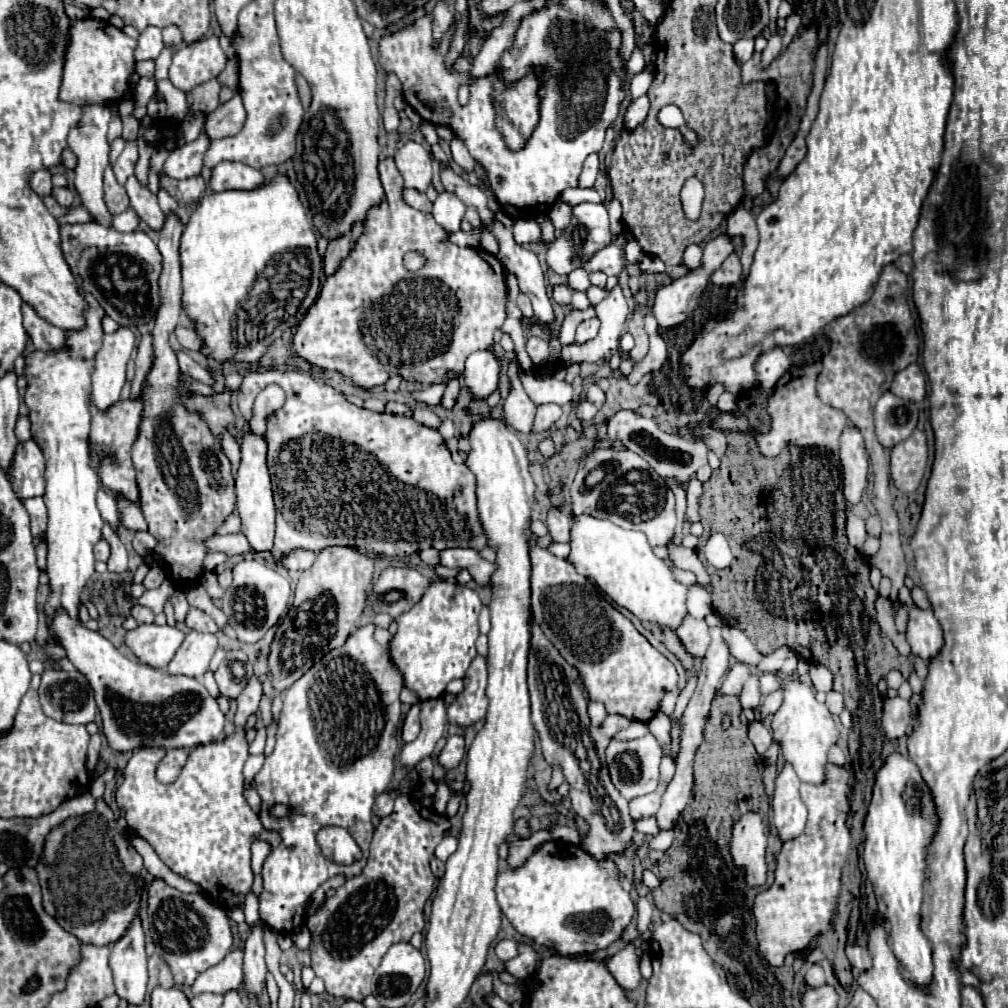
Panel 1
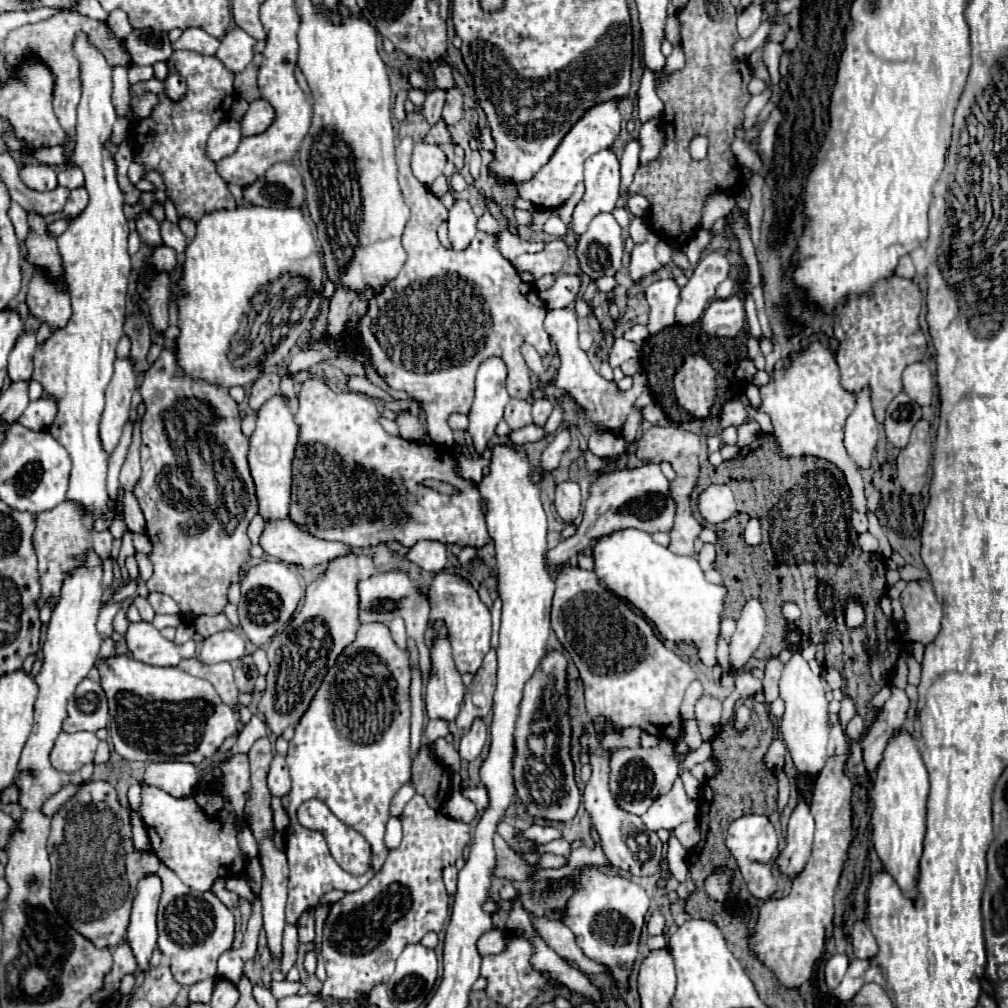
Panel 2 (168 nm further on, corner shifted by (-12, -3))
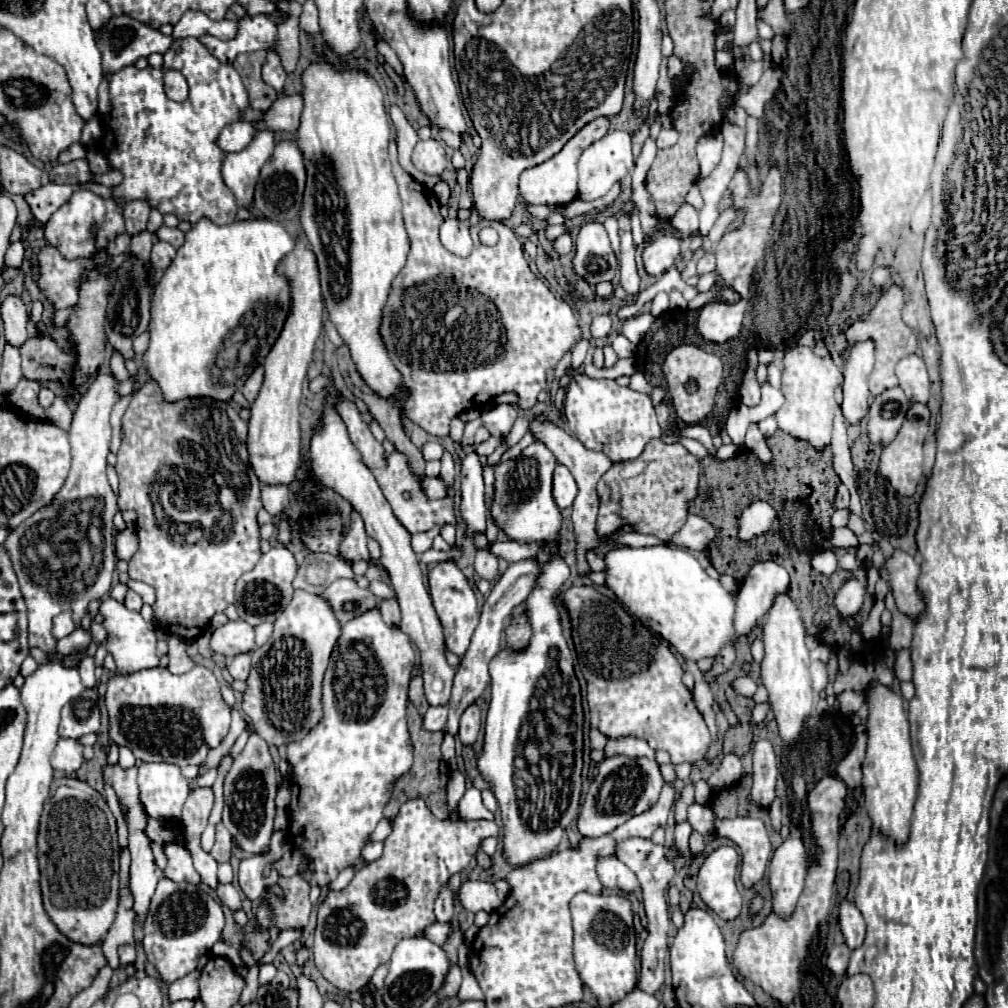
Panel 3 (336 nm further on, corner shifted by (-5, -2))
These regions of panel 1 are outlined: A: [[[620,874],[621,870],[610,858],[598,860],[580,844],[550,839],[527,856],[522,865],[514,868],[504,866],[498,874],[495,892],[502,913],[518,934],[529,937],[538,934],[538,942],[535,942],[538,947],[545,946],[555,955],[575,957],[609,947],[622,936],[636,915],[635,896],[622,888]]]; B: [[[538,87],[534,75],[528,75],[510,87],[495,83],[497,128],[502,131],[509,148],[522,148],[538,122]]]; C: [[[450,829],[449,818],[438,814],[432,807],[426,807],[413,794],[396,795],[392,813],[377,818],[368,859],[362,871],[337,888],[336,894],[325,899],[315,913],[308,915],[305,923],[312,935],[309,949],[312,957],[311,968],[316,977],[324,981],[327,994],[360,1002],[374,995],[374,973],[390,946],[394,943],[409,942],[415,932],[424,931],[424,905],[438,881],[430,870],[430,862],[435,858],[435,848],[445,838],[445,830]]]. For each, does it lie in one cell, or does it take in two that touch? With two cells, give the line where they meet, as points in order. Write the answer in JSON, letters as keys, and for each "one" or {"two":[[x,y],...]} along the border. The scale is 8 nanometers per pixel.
{"A":"one","B":"one","C":"one"}

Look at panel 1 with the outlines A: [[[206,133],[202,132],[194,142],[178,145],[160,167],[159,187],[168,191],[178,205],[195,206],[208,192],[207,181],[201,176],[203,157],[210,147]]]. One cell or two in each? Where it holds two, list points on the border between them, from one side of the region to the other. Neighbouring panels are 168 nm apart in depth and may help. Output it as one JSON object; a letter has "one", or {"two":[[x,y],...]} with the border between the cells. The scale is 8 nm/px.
{"A":{"two":[[200,175],[186,179],[171,178],[167,175],[159,177]]}}

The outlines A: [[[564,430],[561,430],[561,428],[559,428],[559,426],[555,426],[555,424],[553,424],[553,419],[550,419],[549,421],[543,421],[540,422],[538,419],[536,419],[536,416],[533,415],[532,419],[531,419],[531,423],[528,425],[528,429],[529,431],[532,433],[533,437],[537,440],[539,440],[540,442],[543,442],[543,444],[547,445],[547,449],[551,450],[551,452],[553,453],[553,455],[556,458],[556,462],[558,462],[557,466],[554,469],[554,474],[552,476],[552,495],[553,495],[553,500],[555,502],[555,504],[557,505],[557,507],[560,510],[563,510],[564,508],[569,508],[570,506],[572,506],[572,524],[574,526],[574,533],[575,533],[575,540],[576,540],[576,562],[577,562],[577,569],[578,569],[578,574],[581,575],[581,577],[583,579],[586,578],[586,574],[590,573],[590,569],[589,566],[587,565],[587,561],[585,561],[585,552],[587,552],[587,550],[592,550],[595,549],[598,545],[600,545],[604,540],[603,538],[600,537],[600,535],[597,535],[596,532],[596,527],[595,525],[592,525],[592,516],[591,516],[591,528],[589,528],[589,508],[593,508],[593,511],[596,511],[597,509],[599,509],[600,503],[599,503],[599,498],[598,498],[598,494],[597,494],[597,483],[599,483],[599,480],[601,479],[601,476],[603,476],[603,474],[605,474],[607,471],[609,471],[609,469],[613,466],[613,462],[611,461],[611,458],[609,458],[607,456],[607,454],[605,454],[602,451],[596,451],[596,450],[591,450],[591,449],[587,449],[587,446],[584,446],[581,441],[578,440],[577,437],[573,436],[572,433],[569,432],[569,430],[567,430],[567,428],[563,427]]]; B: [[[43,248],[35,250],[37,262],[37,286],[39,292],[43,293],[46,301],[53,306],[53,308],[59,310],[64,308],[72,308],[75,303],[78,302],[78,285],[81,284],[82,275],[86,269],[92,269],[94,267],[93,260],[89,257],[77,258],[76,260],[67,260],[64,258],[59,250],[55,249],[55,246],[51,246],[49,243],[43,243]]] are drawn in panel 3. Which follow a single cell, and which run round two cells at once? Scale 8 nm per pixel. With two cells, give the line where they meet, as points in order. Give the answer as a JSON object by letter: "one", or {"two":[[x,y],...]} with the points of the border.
{"A":{"two":[[558,463],[567,468],[576,484],[577,492],[572,505]]},"B":"one"}

